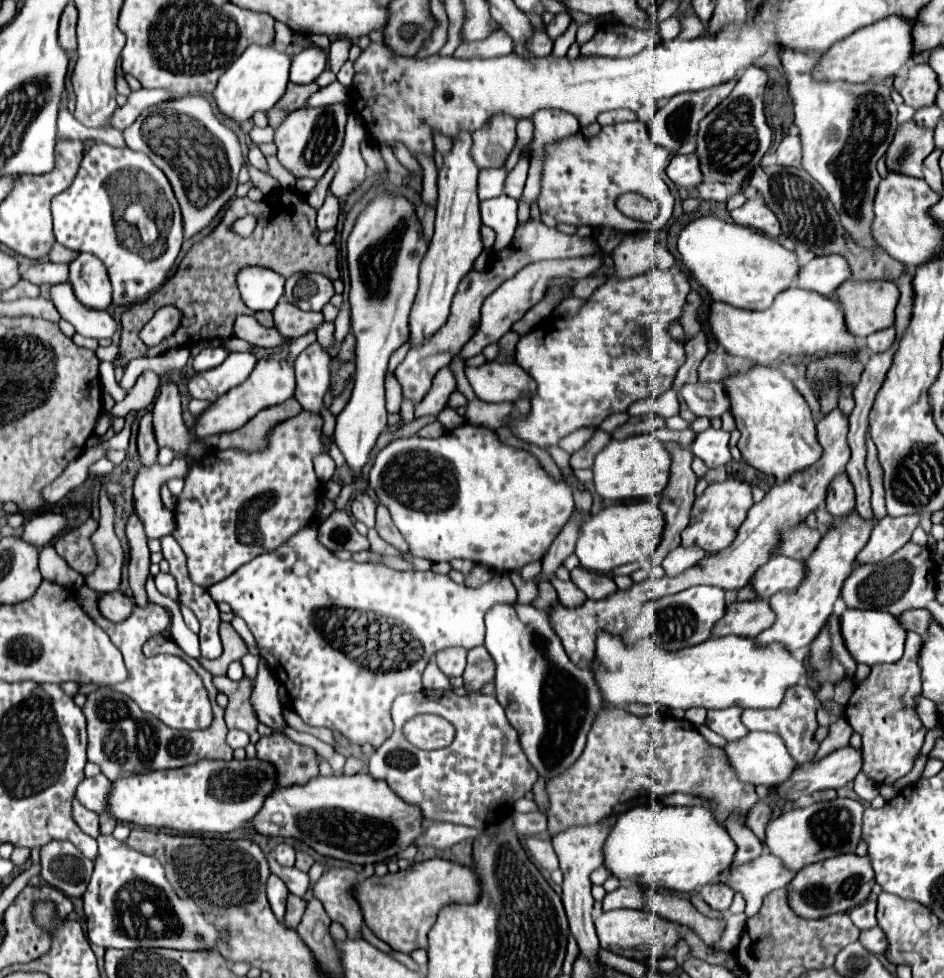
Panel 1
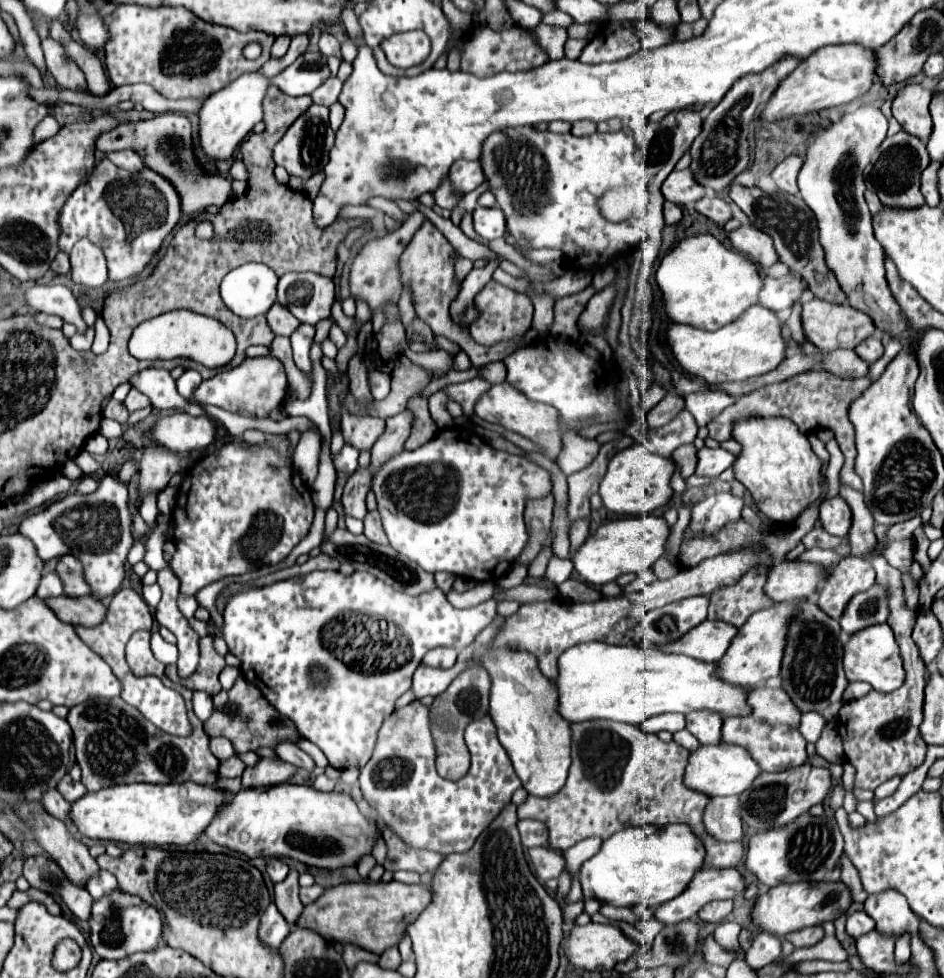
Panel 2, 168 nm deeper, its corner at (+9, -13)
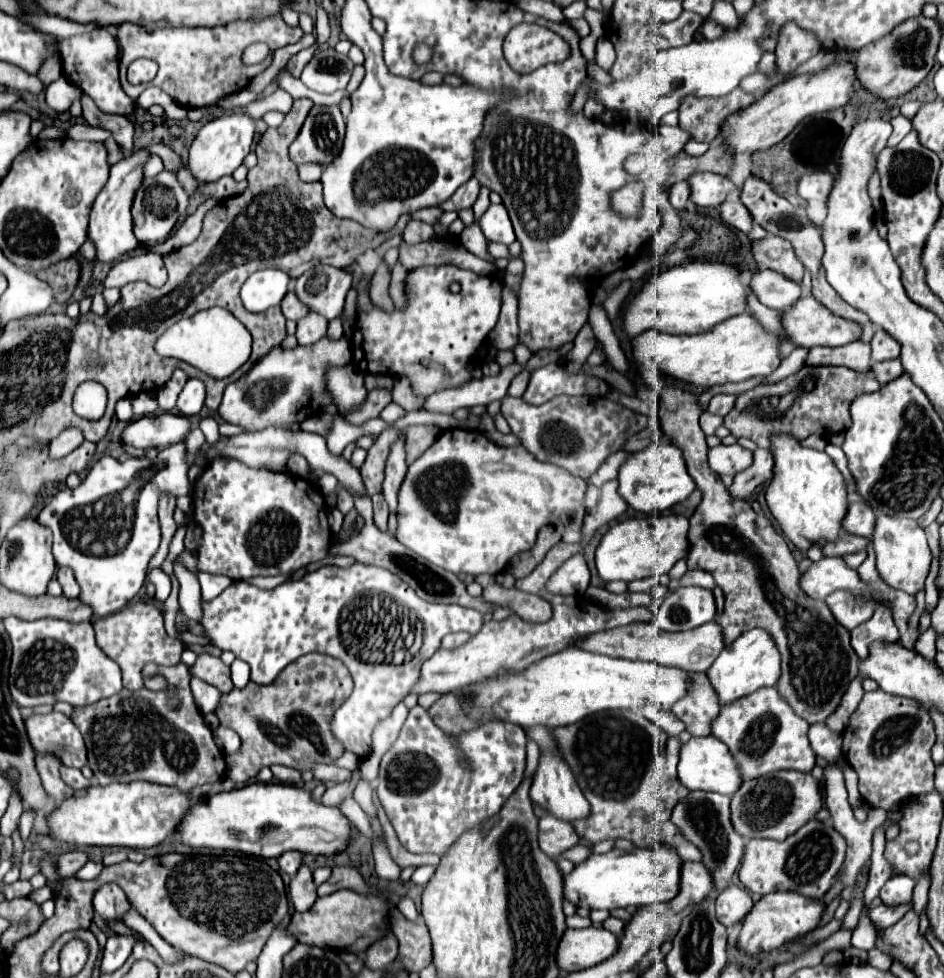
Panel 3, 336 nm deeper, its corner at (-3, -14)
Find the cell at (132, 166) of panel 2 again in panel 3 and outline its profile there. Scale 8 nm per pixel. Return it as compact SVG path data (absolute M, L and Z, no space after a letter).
M150 154L148 160L144 162L144 176L156 176L164 170L164 162L160 160L160 156L154 156Z

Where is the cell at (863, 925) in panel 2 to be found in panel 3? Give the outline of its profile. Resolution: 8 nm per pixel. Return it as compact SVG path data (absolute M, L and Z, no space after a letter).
M880 904L876 908L870 908L870 918L878 928L888 928L888 926L894 926L910 908L912 908L912 904L902 904L896 908Z

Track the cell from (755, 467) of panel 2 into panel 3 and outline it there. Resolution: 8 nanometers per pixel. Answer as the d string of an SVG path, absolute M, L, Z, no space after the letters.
M772 434L770 452L774 456L774 476L766 488L766 502L784 536L804 552L810 544L836 540L842 530L840 522L846 514L848 498L844 478L830 456L802 446L796 436L788 434Z

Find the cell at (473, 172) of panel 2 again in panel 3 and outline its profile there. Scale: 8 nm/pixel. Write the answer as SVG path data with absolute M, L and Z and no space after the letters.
M472 176L464 186L460 186L460 190L456 190L456 194L448 200L440 204L442 210L460 210L460 208L472 208L472 204L476 202L480 192L480 182L476 176Z

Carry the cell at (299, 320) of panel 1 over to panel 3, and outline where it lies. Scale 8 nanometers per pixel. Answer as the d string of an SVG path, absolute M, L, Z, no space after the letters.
M290 290L282 300L282 314L284 314L286 320L298 322L300 318L304 318L304 314L308 314L308 308L304 304L300 304L296 294Z

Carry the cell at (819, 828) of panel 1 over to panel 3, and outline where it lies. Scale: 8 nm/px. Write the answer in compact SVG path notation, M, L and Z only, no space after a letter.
M812 818L796 834L788 836L782 842L766 838L748 840L738 878L752 894L796 890L808 898L820 900L832 886L832 880L844 862L844 852L846 842L844 838L840 838L840 834L836 834L836 828L828 822Z

